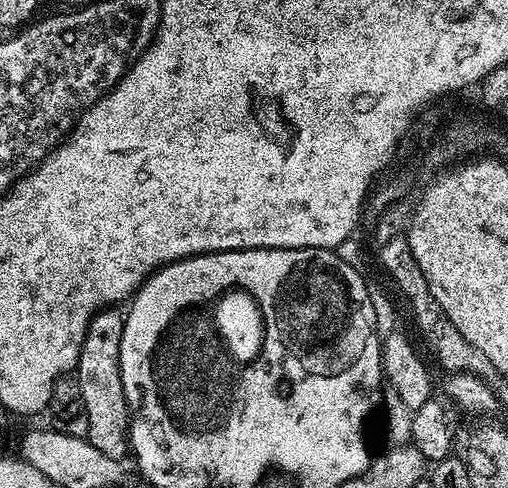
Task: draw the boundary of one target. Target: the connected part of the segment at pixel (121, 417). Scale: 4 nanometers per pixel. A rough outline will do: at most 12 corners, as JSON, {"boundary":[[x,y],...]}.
{"boundary":[[120,308],[91,319],[75,366],[88,441],[131,449]]}

